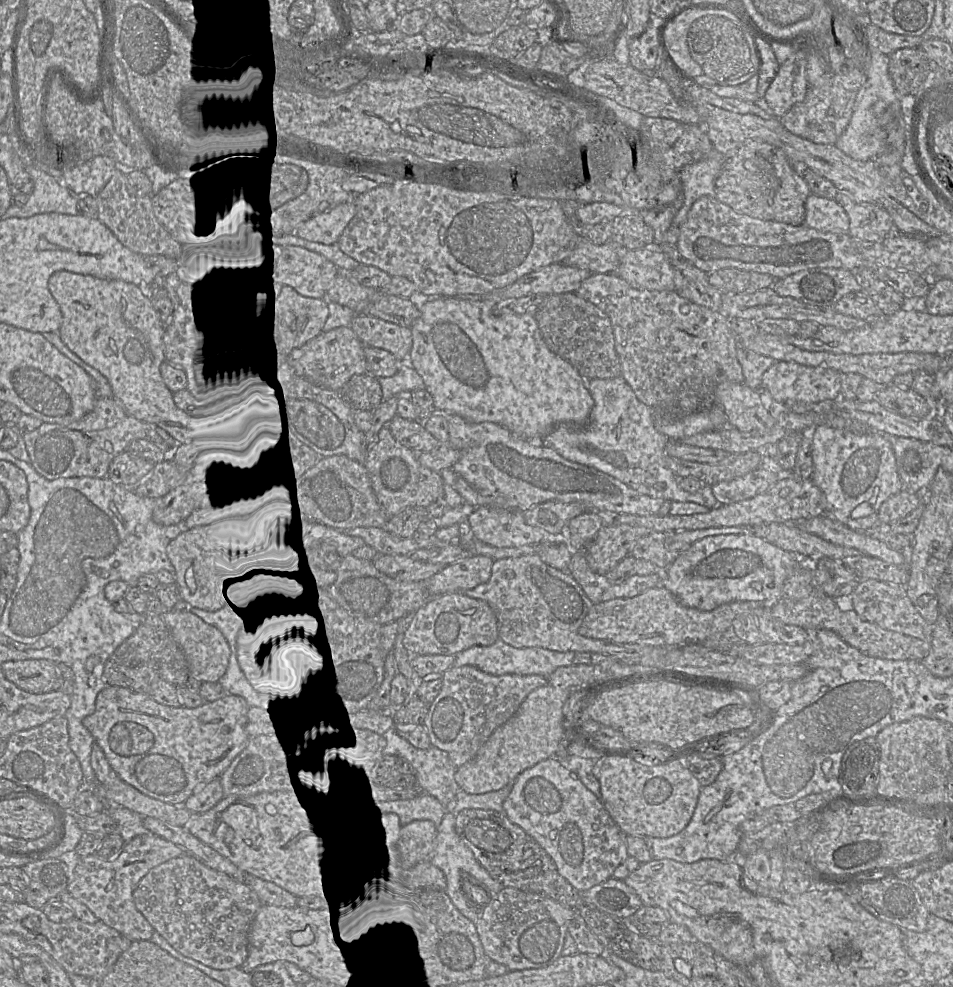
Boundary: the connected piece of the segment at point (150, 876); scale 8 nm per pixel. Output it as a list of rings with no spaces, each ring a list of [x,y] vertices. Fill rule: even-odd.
[[[190,854],[151,869],[133,892],[137,910],[176,951],[218,970],[240,968],[249,954],[249,933],[263,903],[244,883],[215,871]]]

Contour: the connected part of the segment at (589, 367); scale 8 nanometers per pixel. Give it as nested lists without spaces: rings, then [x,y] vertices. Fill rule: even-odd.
[[[575,292],[548,295],[534,312],[534,318],[548,348],[569,362],[584,379],[621,375],[611,321],[591,302]]]

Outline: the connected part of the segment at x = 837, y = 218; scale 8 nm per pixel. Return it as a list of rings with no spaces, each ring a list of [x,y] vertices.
[[[810,193],[804,207],[806,226],[823,232],[848,233],[849,217],[834,199]]]

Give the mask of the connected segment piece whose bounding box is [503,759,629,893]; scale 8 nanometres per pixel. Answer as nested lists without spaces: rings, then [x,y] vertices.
[[[557,759],[541,761],[523,771],[513,782],[512,790],[503,803],[503,813],[544,849],[558,875],[578,893],[612,878],[615,869],[629,857],[627,836],[612,820],[601,800],[589,791],[574,773],[562,767]]]

